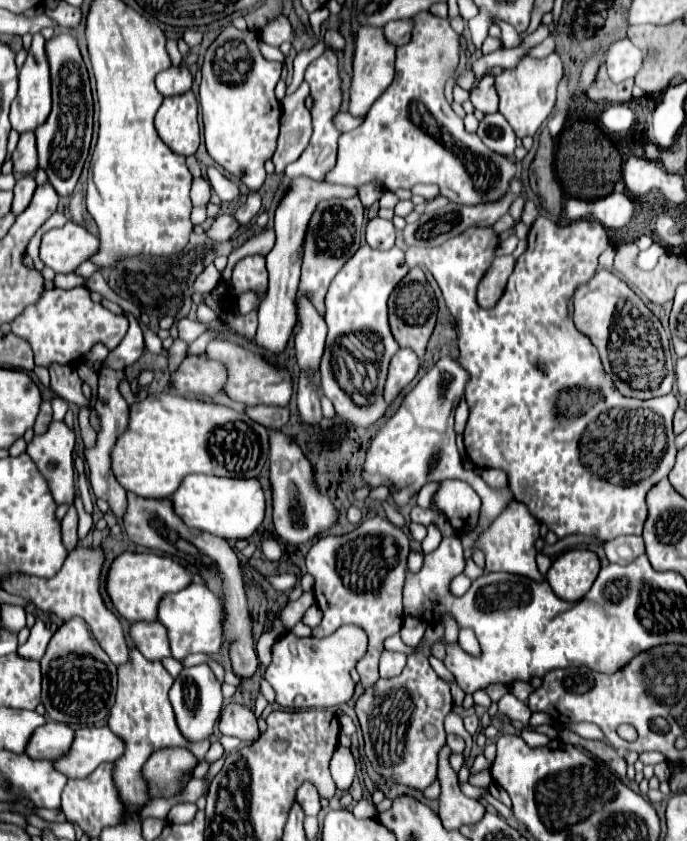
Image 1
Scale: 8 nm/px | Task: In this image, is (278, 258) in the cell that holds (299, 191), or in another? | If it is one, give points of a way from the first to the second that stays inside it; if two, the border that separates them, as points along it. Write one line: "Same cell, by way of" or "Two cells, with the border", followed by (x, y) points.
Same cell, by way of (285, 227)

